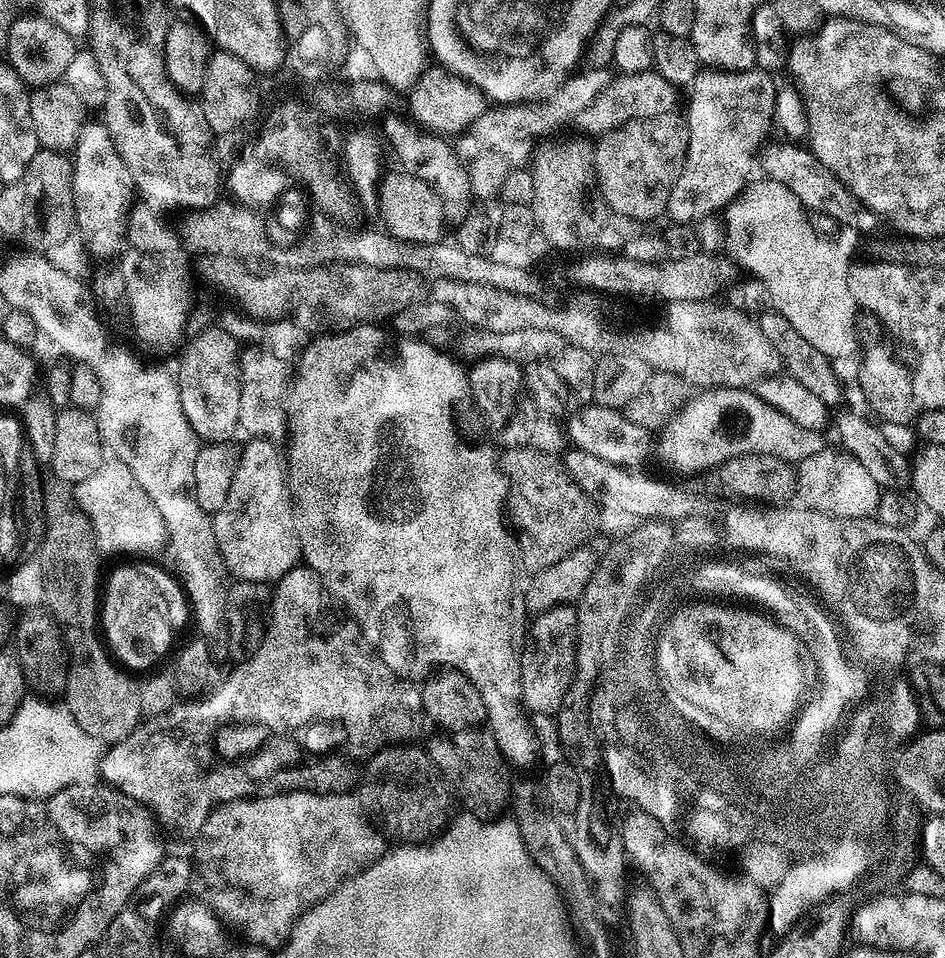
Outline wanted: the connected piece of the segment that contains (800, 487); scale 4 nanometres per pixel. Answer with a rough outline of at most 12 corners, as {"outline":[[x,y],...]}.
{"outline":[[826,446],[795,465],[803,507],[858,521],[882,489],[866,466]]}

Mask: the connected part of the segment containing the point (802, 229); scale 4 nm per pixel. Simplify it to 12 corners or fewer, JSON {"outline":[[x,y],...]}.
{"outline":[[751,181],[724,246],[810,347],[856,348],[856,306],[786,186]]}

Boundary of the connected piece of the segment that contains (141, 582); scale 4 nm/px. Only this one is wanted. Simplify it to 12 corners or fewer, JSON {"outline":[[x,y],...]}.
{"outline":[[136,566],[102,592],[103,639],[125,669],[154,667],[174,636]]}

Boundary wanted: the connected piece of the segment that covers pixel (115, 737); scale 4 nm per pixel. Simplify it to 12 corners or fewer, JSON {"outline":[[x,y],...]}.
{"outline":[[97,640],[71,645],[62,696],[104,746],[141,727],[142,696]]}

